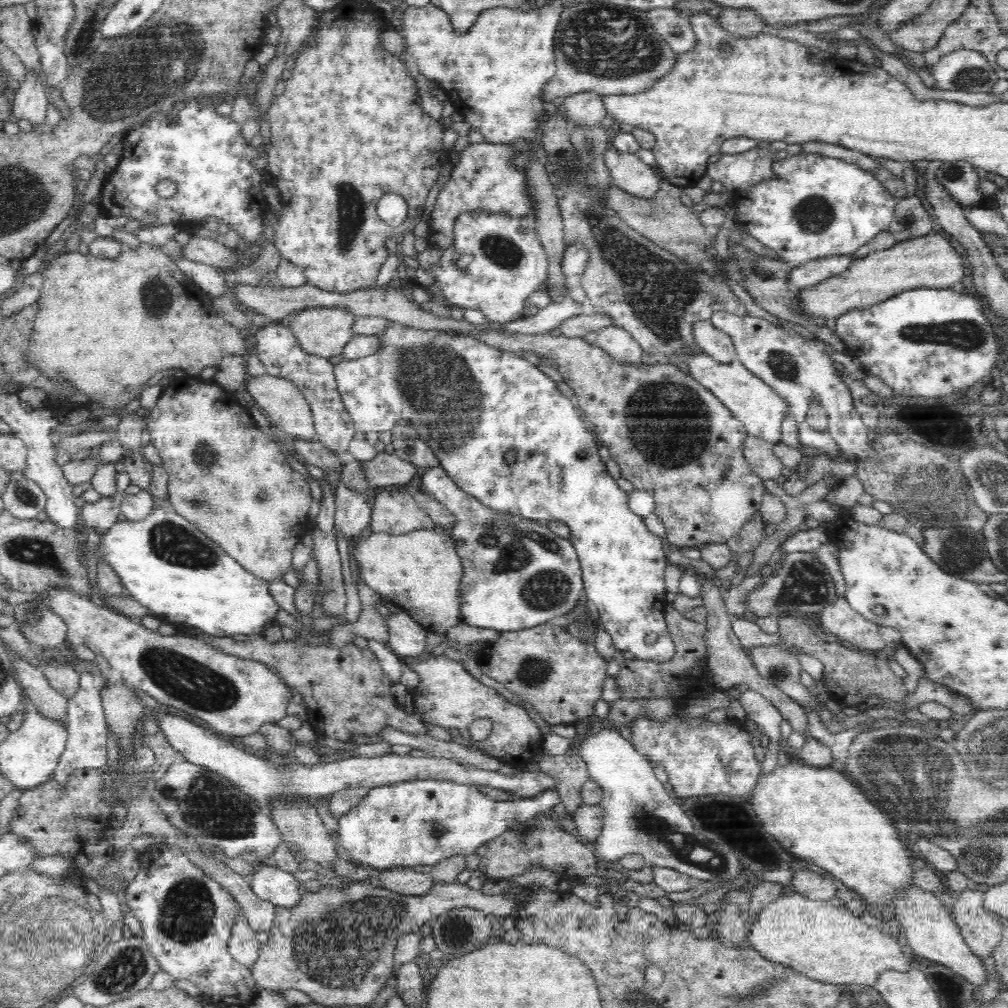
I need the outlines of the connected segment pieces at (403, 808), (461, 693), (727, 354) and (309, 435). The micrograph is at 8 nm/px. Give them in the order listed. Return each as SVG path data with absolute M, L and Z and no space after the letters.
M429 778L400 781L372 787L370 793L352 807L352 810L339 816L337 844L339 849L350 854L352 862L368 864L373 873L396 867L414 867L419 864L434 866L450 859L452 855L468 856L470 853L481 851L484 844L496 839L516 822L525 822L539 813L543 815L551 813L554 806L560 802L556 788L546 790L533 798L497 802L482 794L474 785Z
M446 656L434 658L414 658L414 664L406 665L418 673L419 683L410 695L410 708L420 720L445 729L456 728L464 739L471 740L468 726L478 718L490 718L493 722L491 732L477 745L486 753L506 758L528 758L542 753L542 735L538 724L528 715L528 711L504 699L496 690L486 686L464 668L463 664Z
M710 319L694 324L696 346L720 363L737 359L733 340L718 328L712 326Z
M268 374L250 377L242 391L252 404L257 406L268 418L274 428L280 428L286 434L306 441L317 440L313 414L310 405L300 389L290 380Z

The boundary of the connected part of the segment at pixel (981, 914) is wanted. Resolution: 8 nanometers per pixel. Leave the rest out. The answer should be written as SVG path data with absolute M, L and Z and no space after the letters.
M976 887L962 891L948 908L970 951L983 960L999 946L1004 920L982 904L984 891Z

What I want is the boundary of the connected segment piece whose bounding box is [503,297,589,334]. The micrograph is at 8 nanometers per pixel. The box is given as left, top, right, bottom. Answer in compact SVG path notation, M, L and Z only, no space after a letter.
M568 298L560 302L551 302L532 317L523 317L503 324L508 334L542 334L558 328L563 320L589 313L587 304L579 304Z

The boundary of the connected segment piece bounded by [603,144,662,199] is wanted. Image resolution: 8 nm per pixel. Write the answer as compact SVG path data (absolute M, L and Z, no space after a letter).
M610 144L603 159L615 186L628 194L649 199L659 190L662 177L652 167L644 164L636 153L617 151Z

